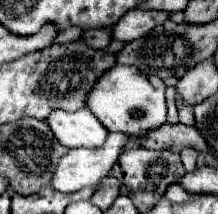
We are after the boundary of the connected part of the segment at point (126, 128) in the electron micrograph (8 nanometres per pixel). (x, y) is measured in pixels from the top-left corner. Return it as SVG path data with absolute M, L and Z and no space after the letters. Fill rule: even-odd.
M115 64L99 82L95 82L95 90L91 90L91 98L87 100L87 108L107 126L109 132L123 132L127 136L139 136L147 130L159 128L167 120L167 104L165 104L165 84L157 76L143 76L133 66Z

